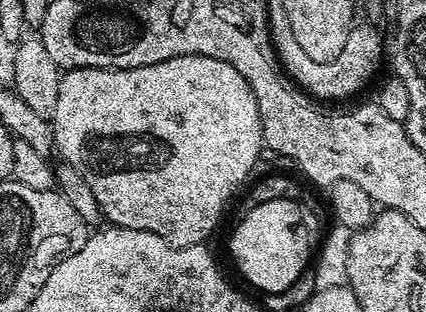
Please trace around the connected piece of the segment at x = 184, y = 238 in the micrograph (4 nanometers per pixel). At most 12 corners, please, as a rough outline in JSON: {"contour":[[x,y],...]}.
{"contour":[[223,59],[61,74],[56,152],[119,229],[208,242],[263,150]]}

